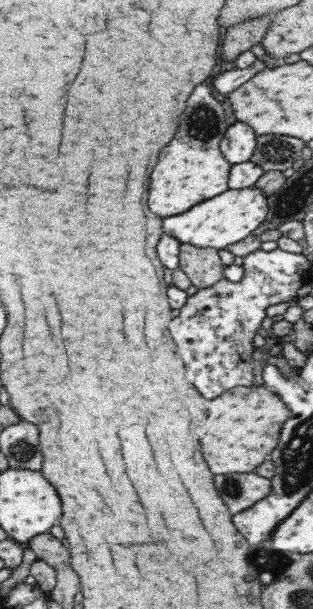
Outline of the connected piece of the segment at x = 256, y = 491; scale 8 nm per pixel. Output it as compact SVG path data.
M226 474L216 476L216 486L220 488L220 496L228 500L228 508L232 514L248 511L256 502L267 498L272 489L272 481L252 474Z

